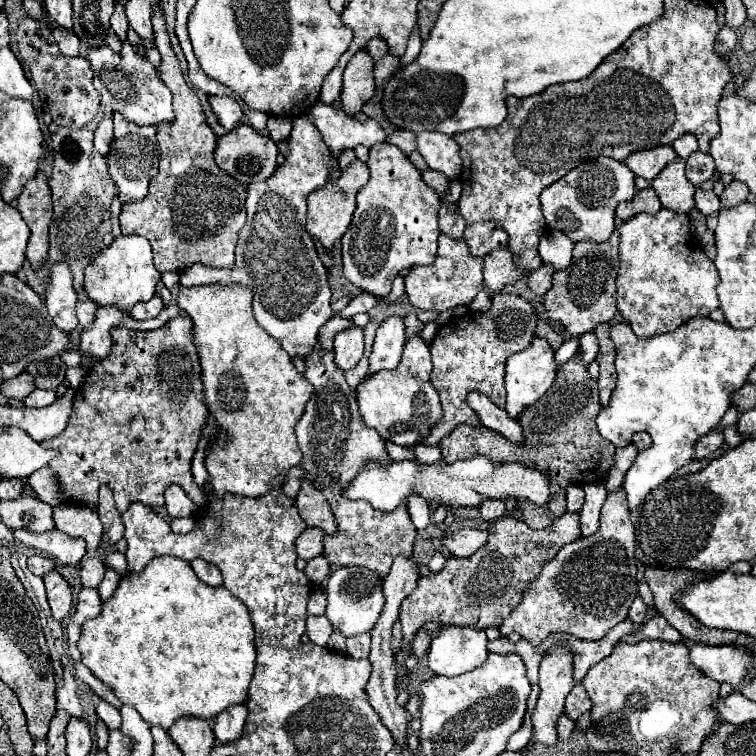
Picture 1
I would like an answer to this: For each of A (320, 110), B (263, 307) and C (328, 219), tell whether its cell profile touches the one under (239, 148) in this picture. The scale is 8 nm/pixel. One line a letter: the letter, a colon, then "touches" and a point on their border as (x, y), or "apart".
A: apart
B: touches (264, 179)
C: apart

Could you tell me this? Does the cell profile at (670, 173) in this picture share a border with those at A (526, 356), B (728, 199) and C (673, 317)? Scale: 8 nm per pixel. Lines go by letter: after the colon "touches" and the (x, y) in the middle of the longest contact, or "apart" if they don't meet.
A: apart
B: apart
C: touches (673, 211)

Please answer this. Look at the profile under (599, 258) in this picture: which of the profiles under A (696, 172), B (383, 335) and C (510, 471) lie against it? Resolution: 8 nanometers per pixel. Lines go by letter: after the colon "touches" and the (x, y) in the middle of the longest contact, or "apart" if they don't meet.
A: apart
B: apart
C: apart

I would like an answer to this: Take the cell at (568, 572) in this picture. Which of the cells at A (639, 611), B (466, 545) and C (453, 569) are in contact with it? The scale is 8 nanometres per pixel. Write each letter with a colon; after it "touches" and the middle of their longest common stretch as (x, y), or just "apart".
A: touches (629, 606)
B: apart
C: touches (535, 579)

